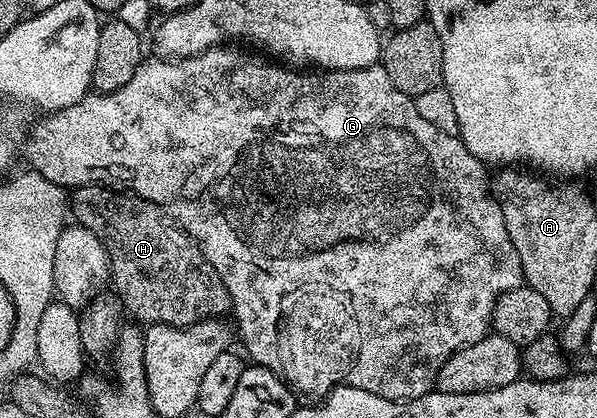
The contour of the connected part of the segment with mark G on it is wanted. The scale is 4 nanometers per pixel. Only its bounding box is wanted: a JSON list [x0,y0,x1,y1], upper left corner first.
[24,46,524,401]

